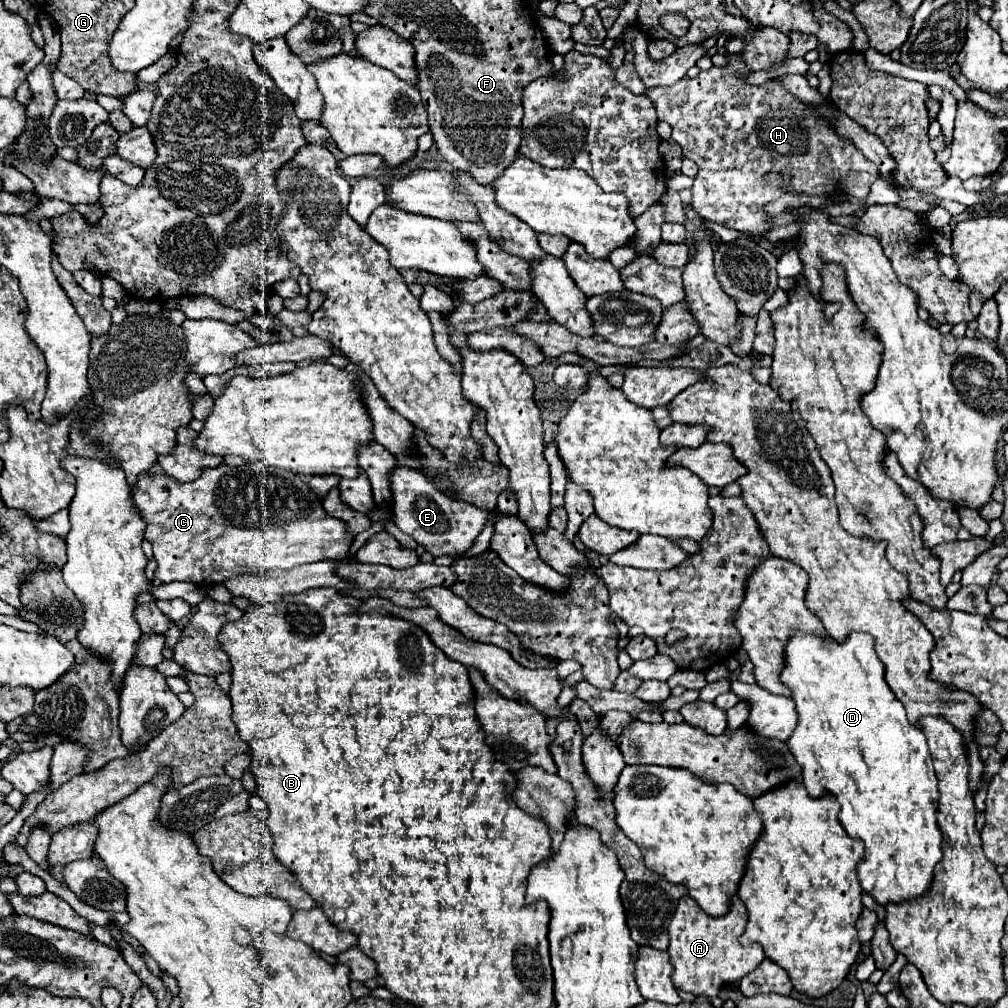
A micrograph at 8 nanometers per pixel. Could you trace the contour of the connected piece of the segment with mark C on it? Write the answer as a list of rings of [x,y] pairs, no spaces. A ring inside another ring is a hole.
[[[263,462],[203,468],[197,480],[185,484],[167,474],[143,472],[135,482],[133,500],[147,522],[145,540],[153,546],[157,560],[155,576],[163,584],[179,580],[207,586],[239,574],[291,570],[295,566],[321,560],[345,560],[355,538],[355,534],[347,532],[347,524],[343,524],[343,520],[333,518],[323,510],[321,498],[307,488],[307,482],[303,482],[299,474],[271,468]]]

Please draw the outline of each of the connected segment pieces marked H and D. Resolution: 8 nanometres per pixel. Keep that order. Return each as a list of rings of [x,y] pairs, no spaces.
[[[739,54],[727,56],[727,66],[713,66],[707,72],[701,72],[697,78],[683,78],[673,86],[651,88],[647,94],[657,108],[659,120],[665,120],[673,128],[673,140],[681,146],[683,158],[693,160],[699,166],[699,172],[693,182],[693,210],[703,218],[717,224],[723,224],[731,230],[745,234],[763,236],[773,228],[771,216],[765,214],[763,206],[775,200],[785,192],[785,184],[767,184],[765,174],[777,172],[789,176],[789,188],[813,196],[853,196],[865,200],[871,192],[871,184],[879,180],[879,170],[871,160],[867,160],[847,138],[839,136],[831,122],[823,118],[813,104],[807,104],[787,92],[779,80],[767,80],[759,86],[749,84],[747,76],[751,70],[743,64]]]
[[[797,632],[789,640],[787,650],[785,650],[785,668],[781,672],[781,682],[793,692],[793,700],[797,704],[799,724],[797,724],[793,736],[787,740],[787,746],[793,752],[795,760],[803,768],[803,784],[805,784],[809,796],[811,798],[821,798],[825,794],[835,796],[835,800],[841,806],[839,822],[843,824],[845,832],[851,838],[863,840],[863,844],[867,848],[867,858],[863,862],[859,862],[859,868],[856,869],[859,884],[863,888],[863,894],[869,894],[875,900],[875,904],[879,904],[879,906],[899,904],[899,902],[905,902],[905,900],[913,900],[913,898],[923,896],[931,888],[933,868],[935,868],[935,864],[943,856],[943,850],[941,850],[943,834],[941,834],[941,830],[937,826],[937,816],[935,816],[937,804],[939,804],[937,778],[935,778],[935,772],[933,772],[933,760],[931,760],[931,754],[929,754],[929,748],[927,748],[927,740],[925,740],[925,736],[923,736],[923,732],[919,728],[915,728],[915,726],[909,724],[909,720],[905,716],[905,706],[895,698],[895,694],[891,692],[891,688],[887,686],[887,682],[885,682],[885,668],[883,668],[883,662],[879,660],[879,656],[875,654],[871,636],[867,636],[863,632],[857,632],[857,634],[851,634],[845,644],[837,644],[831,638],[819,638],[819,636]]]

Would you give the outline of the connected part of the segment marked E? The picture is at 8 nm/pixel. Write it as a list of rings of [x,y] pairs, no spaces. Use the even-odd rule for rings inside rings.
[[[395,468],[391,476],[391,488],[393,488],[393,522],[399,530],[413,536],[417,544],[425,546],[427,552],[433,556],[459,556],[467,552],[479,532],[485,528],[489,512],[483,512],[481,508],[475,508],[461,500],[449,500],[449,496],[443,496],[433,482],[429,482],[423,474],[409,470],[409,468]]]

